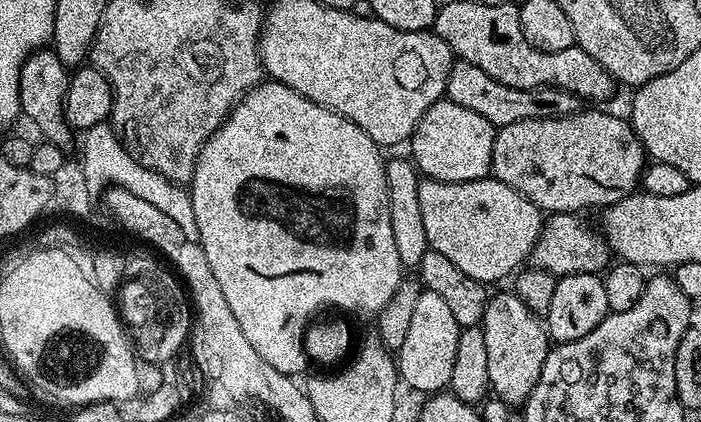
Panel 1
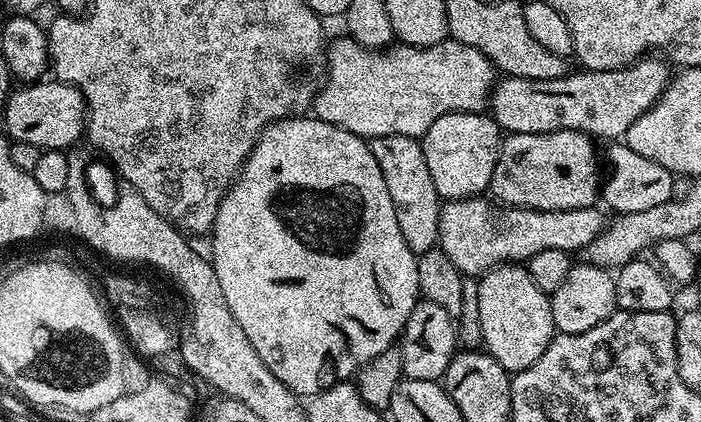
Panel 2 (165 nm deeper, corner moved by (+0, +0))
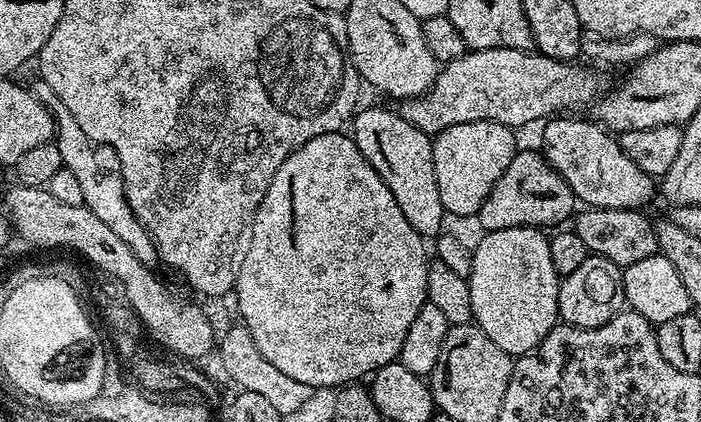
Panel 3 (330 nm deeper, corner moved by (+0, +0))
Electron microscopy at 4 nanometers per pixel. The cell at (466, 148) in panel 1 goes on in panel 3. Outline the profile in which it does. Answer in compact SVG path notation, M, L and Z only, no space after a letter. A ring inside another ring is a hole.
M493 120L462 122L458 126L450 126L446 130L435 133L432 142L434 178L438 178L438 198L442 198L442 206L449 217L475 217L479 213L482 202L486 202L490 190L494 190L498 178L506 174L506 166L510 166L510 162L517 154L516 136L517 133L513 129Z

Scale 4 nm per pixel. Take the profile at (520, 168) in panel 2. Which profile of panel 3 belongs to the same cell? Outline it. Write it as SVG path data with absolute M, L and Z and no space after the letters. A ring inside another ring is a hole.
M520 150L510 162L510 166L506 166L506 174L502 174L494 190L490 190L486 202L482 202L478 221L480 220L484 232L507 228L552 230L563 225L560 223L568 215L573 215L572 207L577 207L577 204L576 195L570 190L568 183L549 166L539 151Z

